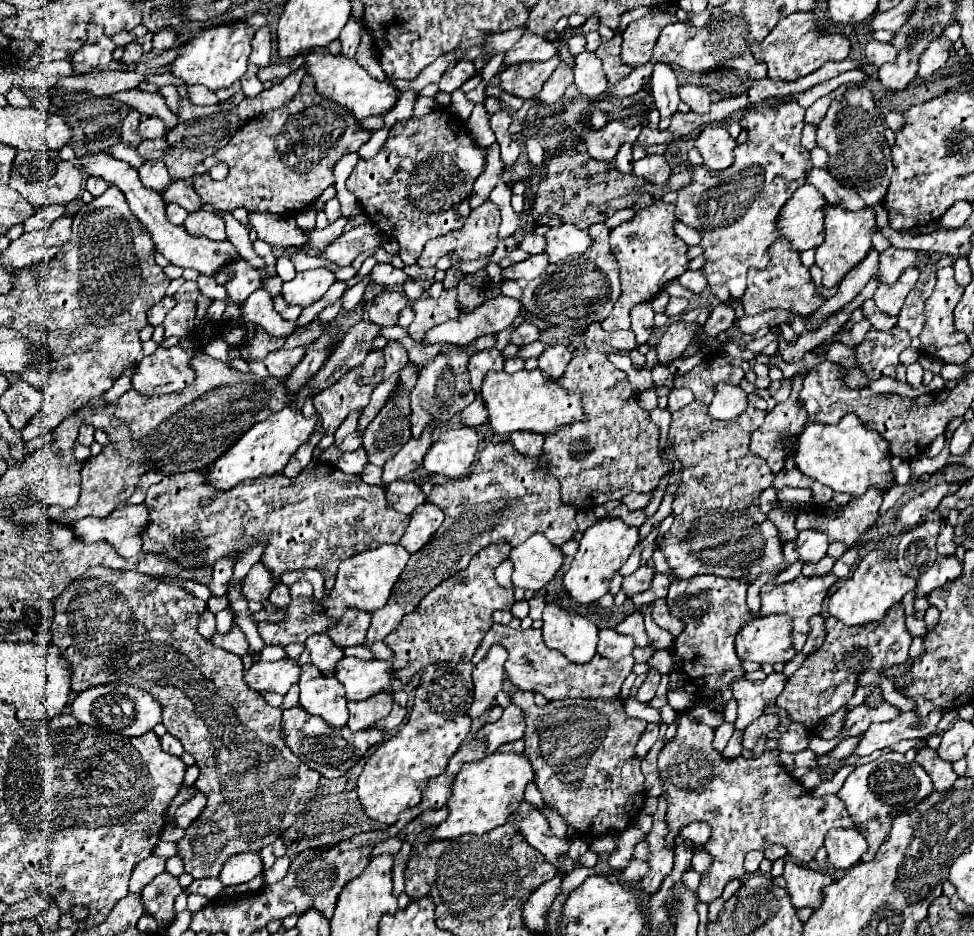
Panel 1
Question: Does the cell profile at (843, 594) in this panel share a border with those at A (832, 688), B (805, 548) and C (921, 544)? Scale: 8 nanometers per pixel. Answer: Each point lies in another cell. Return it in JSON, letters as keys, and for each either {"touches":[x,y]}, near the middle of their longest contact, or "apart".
{"A":{"touches":[864,623]},"B":"apart","C":{"touches":[900,569]}}

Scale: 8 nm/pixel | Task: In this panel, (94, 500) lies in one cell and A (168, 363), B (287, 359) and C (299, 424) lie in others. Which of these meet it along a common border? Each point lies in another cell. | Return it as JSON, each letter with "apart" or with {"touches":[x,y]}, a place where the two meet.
{"A":{"touches":[173,392]},"B":{"touches":[277,378]},"C":{"touches":[249,430]}}

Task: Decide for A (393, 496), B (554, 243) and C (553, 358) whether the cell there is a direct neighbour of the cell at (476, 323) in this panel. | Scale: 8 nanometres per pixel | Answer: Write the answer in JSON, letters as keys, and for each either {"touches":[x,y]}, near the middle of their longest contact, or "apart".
{"A":"apart","B":"apart","C":"apart"}

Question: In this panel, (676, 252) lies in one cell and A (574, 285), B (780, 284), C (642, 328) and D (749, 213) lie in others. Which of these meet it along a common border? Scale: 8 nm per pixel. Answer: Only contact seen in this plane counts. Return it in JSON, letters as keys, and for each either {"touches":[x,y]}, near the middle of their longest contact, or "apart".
{"A":{"touches":[620,288]},"B":"apart","C":{"touches":[631,308]},"D":{"touches":[675,212]}}

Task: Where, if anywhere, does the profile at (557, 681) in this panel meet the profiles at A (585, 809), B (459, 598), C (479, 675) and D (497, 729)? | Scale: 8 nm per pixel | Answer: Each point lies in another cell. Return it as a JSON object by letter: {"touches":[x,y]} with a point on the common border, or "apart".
{"A":{"touches":[583,698]},"B":{"touches":[480,641]},"C":{"touches":[506,659]},"D":"apart"}

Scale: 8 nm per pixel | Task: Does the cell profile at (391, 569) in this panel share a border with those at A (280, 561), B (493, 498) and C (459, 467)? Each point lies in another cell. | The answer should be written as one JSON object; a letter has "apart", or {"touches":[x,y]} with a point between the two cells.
{"A":{"touches":[354,555]},"B":{"touches":[393,586]},"C":"apart"}

